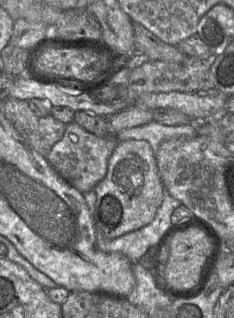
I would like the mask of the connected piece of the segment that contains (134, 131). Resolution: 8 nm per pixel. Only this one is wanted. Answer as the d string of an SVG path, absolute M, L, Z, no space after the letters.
M155 121L123 130L116 135L118 141L146 140L155 154L162 142L180 137L202 136L196 133L196 121L184 125L164 125Z

